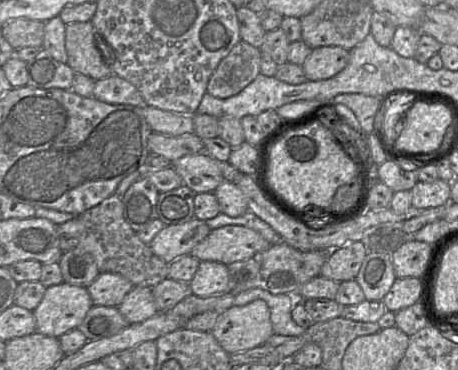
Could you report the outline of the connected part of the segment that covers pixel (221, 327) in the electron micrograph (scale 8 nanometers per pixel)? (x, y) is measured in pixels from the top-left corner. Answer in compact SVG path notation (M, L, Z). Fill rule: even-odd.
M262 299L253 300L242 306L233 305L219 314L211 333L228 354L260 346L274 334L270 308Z

